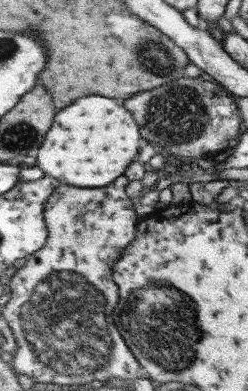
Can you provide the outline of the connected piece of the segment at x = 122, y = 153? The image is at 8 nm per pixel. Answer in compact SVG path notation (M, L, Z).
M87 96L59 112L53 130L41 148L39 166L65 184L103 188L127 174L141 152L141 140L141 126L133 112L113 98Z

